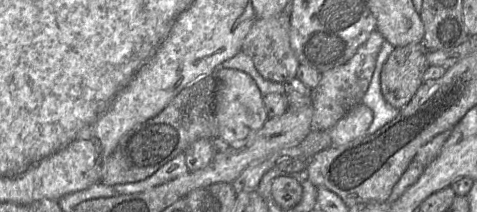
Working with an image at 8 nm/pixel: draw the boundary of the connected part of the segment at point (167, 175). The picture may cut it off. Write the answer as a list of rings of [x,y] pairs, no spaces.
[[[180,153],[148,178],[136,182],[114,185],[113,189],[118,194],[140,193],[181,177],[187,172],[189,170],[186,165],[185,153]]]

